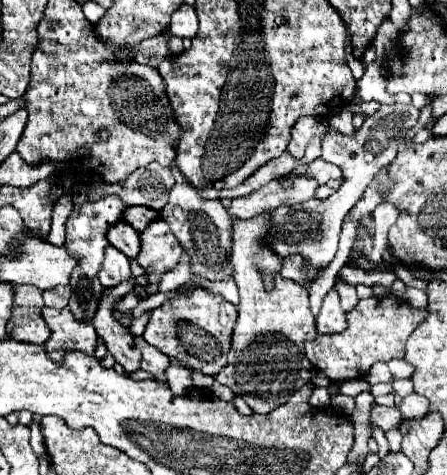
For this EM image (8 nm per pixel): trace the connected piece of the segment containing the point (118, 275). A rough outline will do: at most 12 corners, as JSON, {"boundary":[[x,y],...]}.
{"boundary":[[107,245],[99,277],[103,287],[129,279],[127,257]]}

